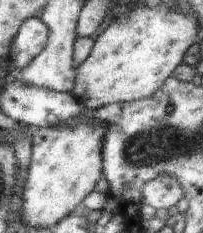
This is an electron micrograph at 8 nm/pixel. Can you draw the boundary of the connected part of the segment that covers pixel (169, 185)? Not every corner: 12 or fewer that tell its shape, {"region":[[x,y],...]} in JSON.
{"region":[[167,174],[143,186],[142,203],[168,209],[184,198]]}

